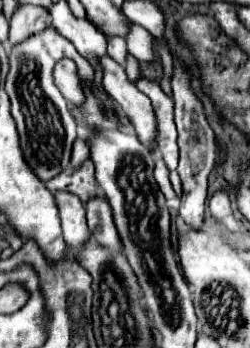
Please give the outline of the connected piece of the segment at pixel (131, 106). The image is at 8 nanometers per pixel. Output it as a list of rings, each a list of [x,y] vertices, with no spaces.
[[[98,57],[98,65],[102,65],[102,85],[106,93],[120,105],[122,113],[132,121],[138,139],[150,147],[156,135],[156,117],[150,101],[146,101],[146,95],[142,95],[136,85],[126,79],[124,67],[118,65],[112,57]]]

